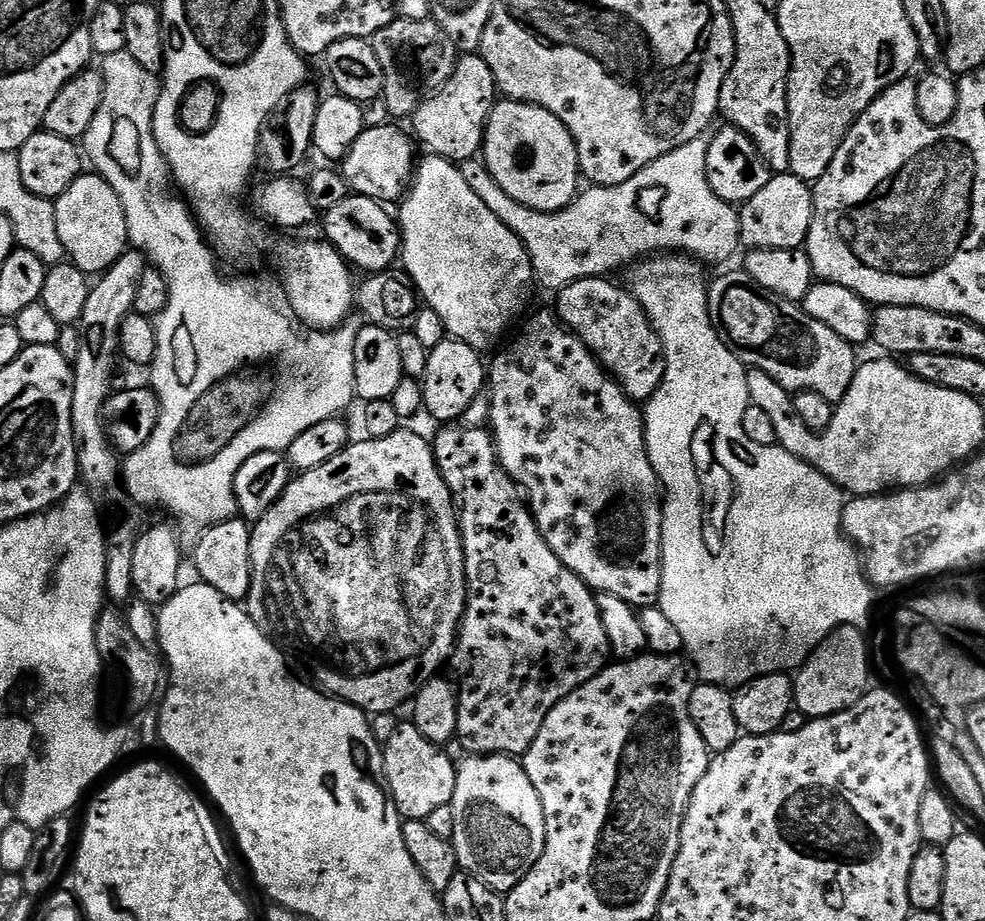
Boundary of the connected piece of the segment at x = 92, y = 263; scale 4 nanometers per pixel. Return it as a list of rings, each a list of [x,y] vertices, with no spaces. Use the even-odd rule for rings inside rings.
[[[82,174],[75,180],[61,196],[56,197],[54,203],[56,205],[56,217],[58,218],[58,238],[62,238],[62,246],[64,247],[65,257],[71,263],[75,264],[77,268],[80,268],[83,272],[89,274],[103,274],[108,269],[114,266],[114,262],[118,262],[118,258],[123,256],[126,249],[129,247],[128,243],[128,231],[126,230],[126,214],[122,210],[122,202],[118,198],[118,194],[114,194],[114,190],[110,186],[110,182],[106,182],[99,174]]]

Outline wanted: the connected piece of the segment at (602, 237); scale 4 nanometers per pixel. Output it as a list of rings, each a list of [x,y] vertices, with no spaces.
[[[707,135],[694,138],[681,148],[650,162],[650,166],[638,170],[634,178],[618,186],[585,187],[576,199],[560,212],[543,212],[530,206],[522,206],[522,202],[514,202],[514,198],[510,198],[510,194],[506,194],[506,190],[502,190],[502,186],[494,182],[483,159],[463,161],[462,171],[474,194],[478,194],[478,197],[486,202],[487,209],[496,214],[521,240],[532,260],[535,283],[559,290],[582,278],[612,274],[615,268],[620,268],[623,264],[628,266],[653,254],[687,254],[705,265],[720,264],[723,260],[730,259],[736,248],[741,247],[740,214],[733,205],[723,201],[707,181],[708,143]]]

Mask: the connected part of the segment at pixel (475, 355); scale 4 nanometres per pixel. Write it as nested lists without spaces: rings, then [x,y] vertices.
[[[445,338],[441,344],[430,349],[426,362],[424,384],[424,408],[440,422],[456,422],[460,415],[475,402],[486,388],[486,364],[480,361],[481,353],[463,341]]]

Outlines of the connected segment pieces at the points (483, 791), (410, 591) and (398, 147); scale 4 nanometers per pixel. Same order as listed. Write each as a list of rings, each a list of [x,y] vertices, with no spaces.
[[[473,756],[459,761],[454,782],[452,845],[463,871],[476,876],[495,892],[506,894],[542,858],[544,811],[519,759],[510,756]]]
[[[401,430],[386,438],[360,438],[357,444],[356,441],[349,443],[337,456],[330,458],[330,462],[309,472],[299,473],[288,485],[280,501],[263,518],[255,521],[252,528],[252,585],[246,601],[248,617],[272,637],[293,661],[296,659],[325,693],[332,694],[332,680],[360,684],[360,680],[372,680],[372,676],[380,676],[380,672],[396,672],[396,668],[404,668],[404,664],[416,664],[416,660],[424,660],[424,656],[428,656],[428,648],[440,640],[440,632],[459,633],[466,605],[468,583],[456,505],[436,464],[431,443],[427,439],[424,441],[416,432]]]
[[[380,124],[377,128],[365,127],[358,142],[350,146],[342,161],[344,177],[355,195],[379,200],[381,204],[388,206],[391,205],[391,200],[399,201],[408,192],[414,179],[418,155],[412,149],[413,137],[405,132],[392,124]]]

